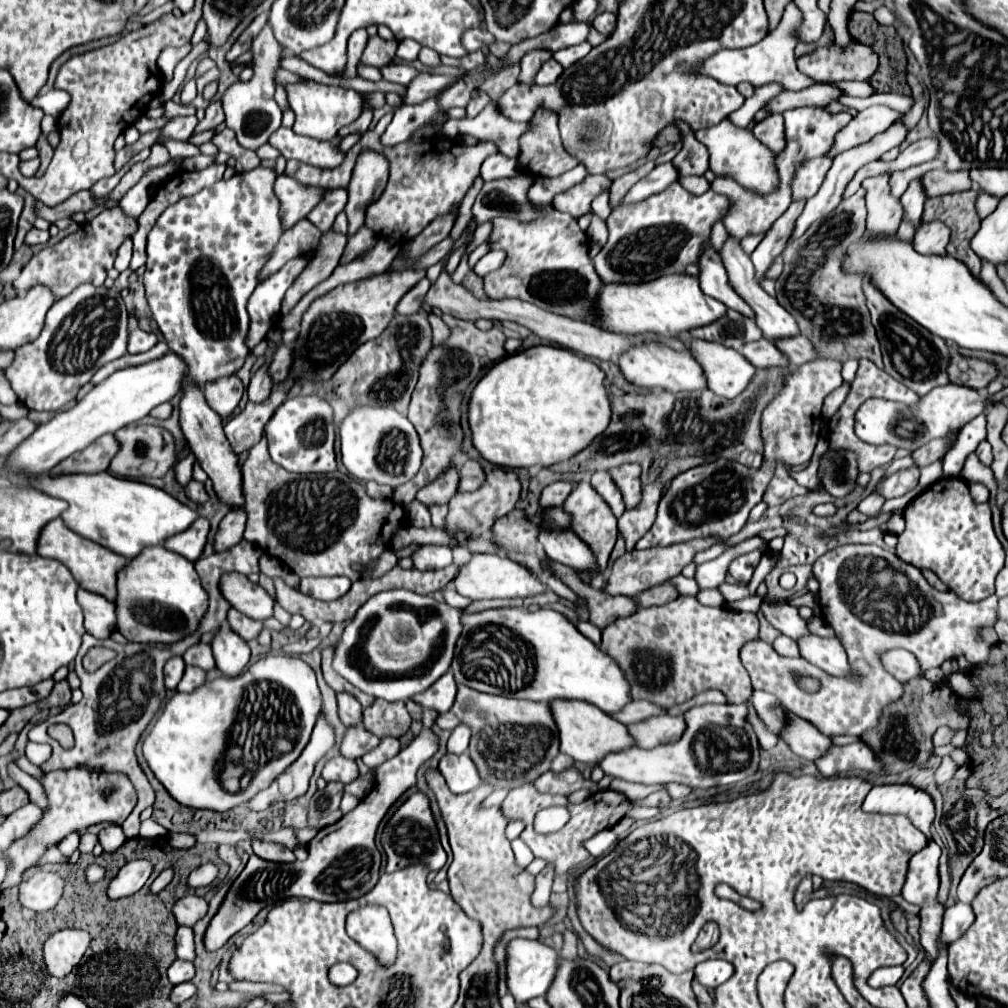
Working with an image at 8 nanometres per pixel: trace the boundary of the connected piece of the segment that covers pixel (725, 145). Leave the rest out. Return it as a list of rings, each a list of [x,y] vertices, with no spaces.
[[[723,120],[717,126],[697,130],[695,134],[711,154],[711,170],[715,172],[715,176],[733,178],[747,190],[757,190],[757,194],[777,190],[777,166],[773,166],[773,152],[765,144],[761,144],[749,128],[737,128],[729,120]]]

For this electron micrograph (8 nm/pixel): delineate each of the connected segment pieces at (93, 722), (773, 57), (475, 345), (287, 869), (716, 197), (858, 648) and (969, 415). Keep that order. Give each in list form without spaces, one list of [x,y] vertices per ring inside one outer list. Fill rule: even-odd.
[[[85,634],[81,650],[75,658],[75,672],[81,678],[81,692],[83,700],[79,704],[67,706],[61,714],[48,717],[45,721],[35,725],[28,733],[29,741],[47,742],[51,745],[52,754],[47,762],[41,764],[43,772],[53,772],[53,770],[69,770],[69,768],[95,768],[95,770],[107,770],[107,772],[125,772],[133,786],[139,792],[139,802],[133,808],[133,812],[122,824],[122,829],[127,839],[137,837],[141,825],[140,814],[153,806],[155,802],[155,790],[151,788],[145,772],[141,770],[137,756],[135,756],[135,746],[157,714],[167,688],[163,682],[163,666],[169,658],[177,654],[185,654],[185,650],[193,644],[199,642],[199,634],[193,634],[189,638],[183,638],[181,642],[175,644],[117,644],[113,640],[97,640],[91,634]],[[91,646],[105,646],[113,648],[117,652],[117,658],[109,660],[103,664],[97,672],[89,674],[81,666],[81,660],[85,652]],[[67,724],[73,728],[75,734],[75,748],[65,750],[59,746],[59,742],[52,739],[47,732],[50,725]]]
[[[789,2],[785,6],[783,18],[775,30],[771,30],[761,42],[741,48],[741,50],[719,50],[711,58],[705,60],[701,66],[701,74],[711,76],[719,80],[721,84],[739,84],[739,82],[749,82],[753,86],[763,86],[763,84],[781,84],[783,90],[801,90],[811,84],[815,84],[809,76],[801,74],[795,66],[795,46],[797,42],[797,26],[801,26],[801,10],[797,10],[795,2]]]
[[[441,316],[443,322],[449,326],[451,334],[447,342],[443,342],[437,348],[431,348],[425,362],[419,370],[419,382],[413,392],[411,404],[409,404],[409,420],[419,432],[421,446],[423,446],[423,466],[417,474],[417,478],[409,480],[403,486],[397,486],[393,492],[393,502],[407,508],[413,500],[417,490],[427,486],[429,482],[437,480],[447,468],[453,466],[453,458],[457,452],[461,452],[463,442],[463,428],[461,428],[461,400],[463,400],[463,388],[469,388],[473,380],[489,368],[493,362],[507,356],[505,352],[505,334],[497,328],[491,328],[489,332],[481,332],[475,328],[473,322],[465,322],[453,316]]]
[[[399,752],[389,762],[375,768],[375,788],[359,802],[355,810],[345,814],[337,824],[321,828],[321,832],[307,844],[307,860],[293,864],[275,864],[257,858],[249,858],[245,870],[233,882],[225,902],[211,920],[205,932],[207,950],[221,948],[235,932],[251,924],[257,912],[265,906],[279,904],[287,898],[311,898],[321,902],[343,902],[361,898],[379,880],[381,854],[375,846],[375,834],[385,818],[387,810],[407,792],[407,752]]]
[[[679,182],[667,190],[635,202],[633,206],[619,206],[607,218],[609,240],[593,258],[599,278],[607,282],[639,284],[665,274],[683,274],[687,264],[695,264],[701,256],[701,244],[709,240],[713,222],[721,220],[729,210],[729,200],[713,190],[693,196]]]
[[[845,544],[829,550],[813,564],[813,576],[819,582],[819,606],[823,620],[835,630],[837,640],[845,646],[853,674],[861,674],[861,678],[869,674],[869,678],[877,682],[877,674],[883,674],[879,654],[891,648],[905,648],[913,652],[921,664],[922,675],[930,668],[940,667],[945,661],[957,659],[957,656],[967,658],[971,664],[979,664],[989,658],[991,646],[979,640],[977,628],[995,624],[997,596],[989,596],[981,602],[965,602],[957,594],[947,592],[945,600],[937,600],[937,590],[927,584],[921,570],[905,564],[891,550],[881,550],[873,544]]]
[[[957,384],[933,388],[931,392],[921,396],[921,402],[917,402],[917,406],[905,406],[901,402],[871,398],[857,410],[855,434],[869,444],[891,444],[895,448],[911,450],[911,442],[929,442],[933,438],[943,438],[945,434],[959,430],[969,420],[983,414],[983,400],[985,398],[981,392]]]

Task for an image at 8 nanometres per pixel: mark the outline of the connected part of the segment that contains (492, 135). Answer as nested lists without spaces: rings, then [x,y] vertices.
[[[493,100],[483,109],[479,116],[465,120],[447,120],[441,134],[447,138],[457,138],[461,134],[475,136],[479,140],[489,140],[497,146],[501,154],[517,158],[517,142],[521,134],[531,128],[529,122],[512,122],[500,112]]]

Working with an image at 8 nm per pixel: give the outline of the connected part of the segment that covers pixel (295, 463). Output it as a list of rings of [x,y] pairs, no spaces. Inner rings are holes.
[[[321,396],[287,398],[267,422],[265,436],[269,440],[269,454],[273,462],[289,472],[309,474],[337,470],[333,408]]]

